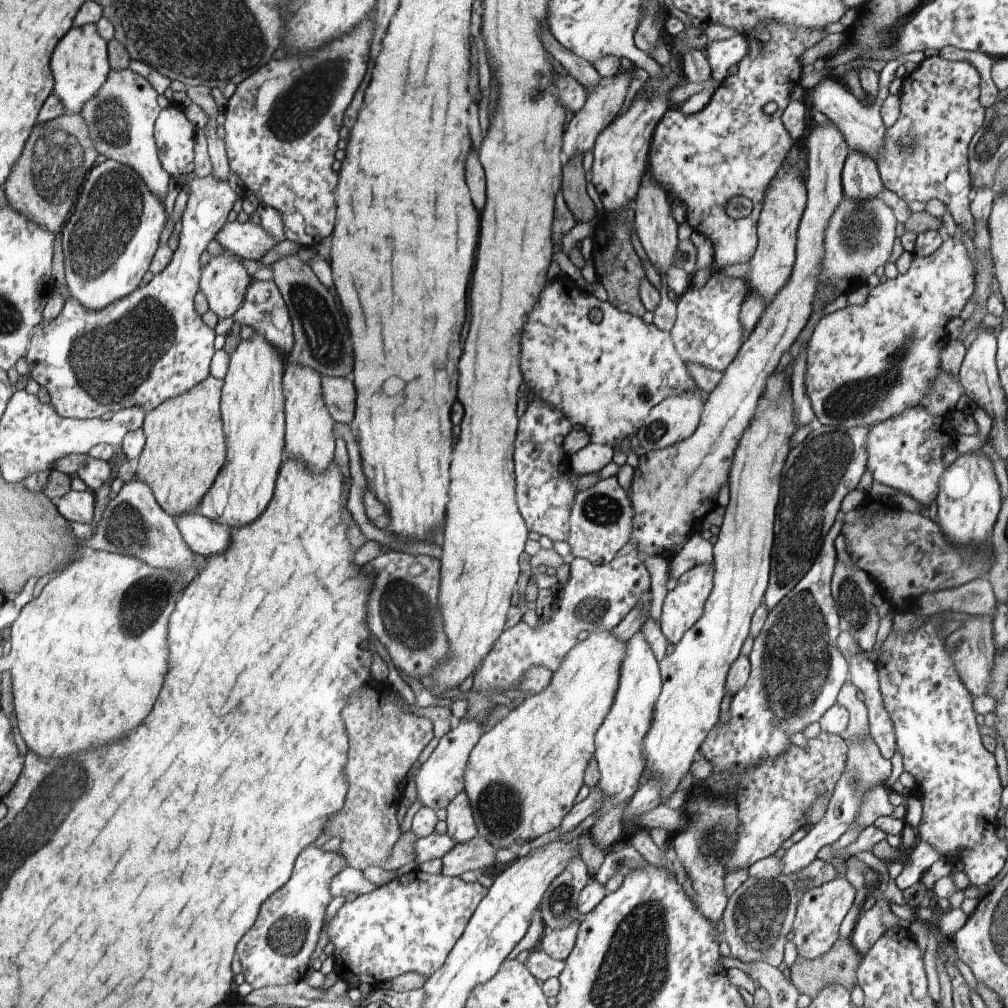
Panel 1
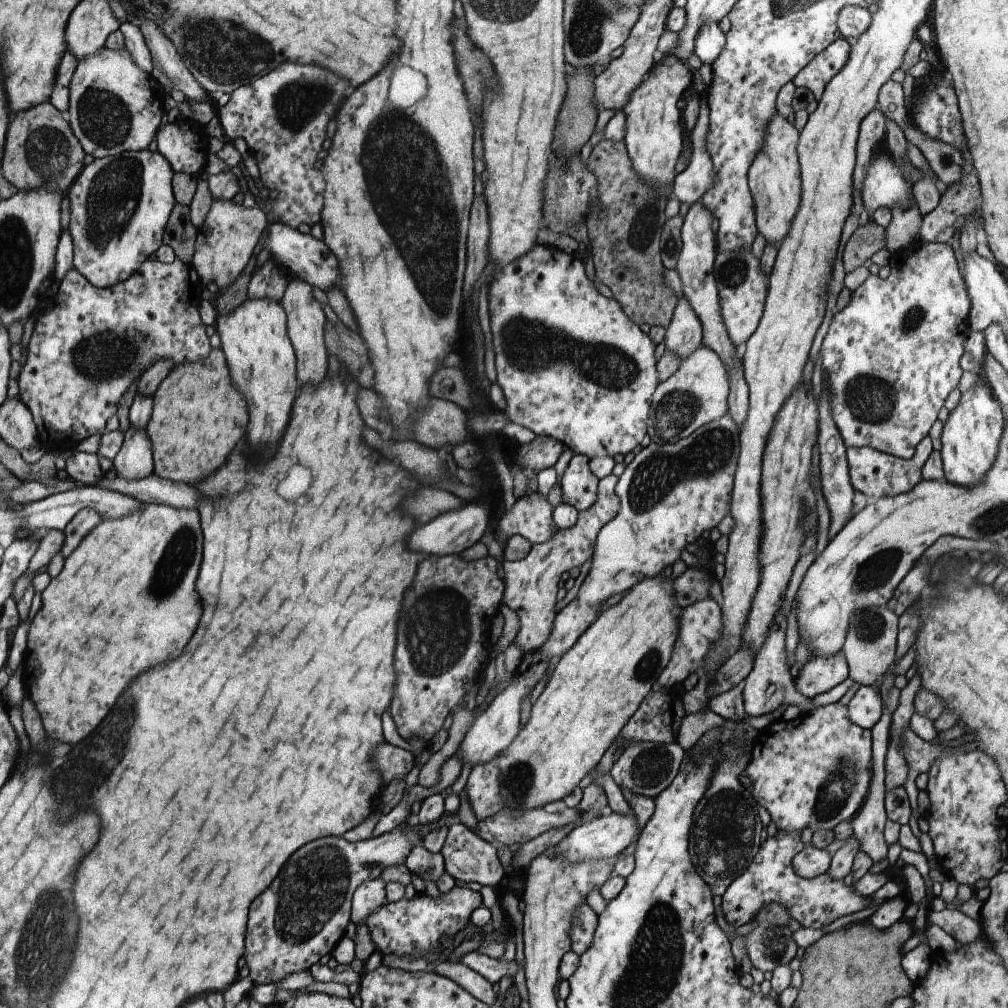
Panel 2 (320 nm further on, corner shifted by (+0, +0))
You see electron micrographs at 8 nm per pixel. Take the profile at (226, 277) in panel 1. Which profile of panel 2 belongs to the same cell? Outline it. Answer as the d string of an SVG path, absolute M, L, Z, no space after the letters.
M213 199L203 224L198 228L192 262L197 273L203 278L204 284L216 282L220 291L232 285L241 276L244 267L250 260L250 256L252 256L252 252L254 252L254 247L258 244L258 240L260 240L263 232L269 225L270 220L256 204L253 207L246 207L234 203L232 199Z

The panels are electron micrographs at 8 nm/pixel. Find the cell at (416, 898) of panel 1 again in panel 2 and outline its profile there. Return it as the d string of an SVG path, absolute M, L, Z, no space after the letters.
M454 887L447 893L439 894L434 899L428 894L417 894L413 900L402 899L397 903L388 903L375 910L365 922L375 944L375 950L390 955L415 955L424 950L441 952L440 940L443 936L454 938L460 930L471 922L470 915L476 908L482 906L482 894L470 887Z

